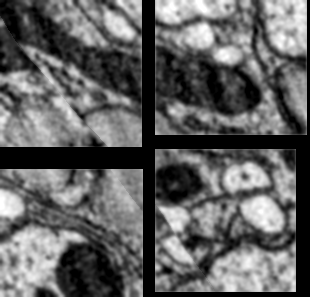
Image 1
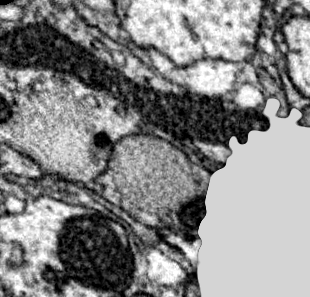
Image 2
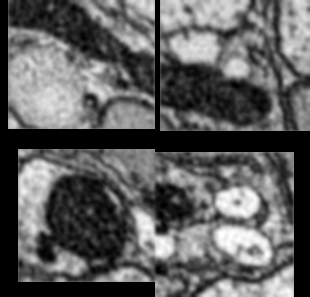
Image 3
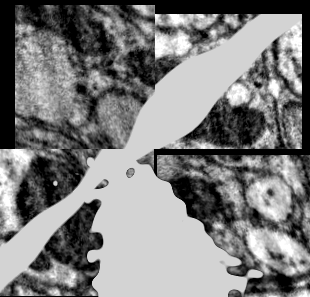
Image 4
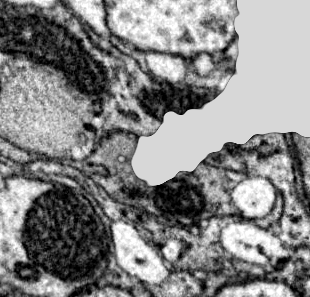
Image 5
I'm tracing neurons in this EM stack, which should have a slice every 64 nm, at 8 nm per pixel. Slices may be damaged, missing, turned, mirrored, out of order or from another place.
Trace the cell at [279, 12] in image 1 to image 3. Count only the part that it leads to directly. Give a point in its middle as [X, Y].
[304, 18]

